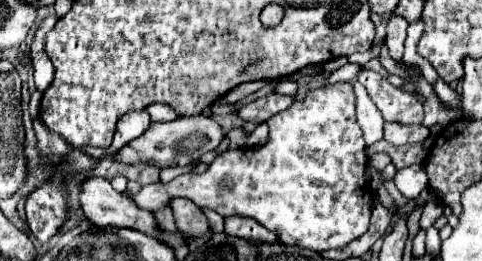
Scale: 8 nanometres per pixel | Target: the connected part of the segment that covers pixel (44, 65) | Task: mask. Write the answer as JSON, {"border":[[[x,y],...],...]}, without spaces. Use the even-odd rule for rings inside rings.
{"border":[[[48,16],[48,18],[40,24],[40,28],[38,28],[38,32],[35,33],[31,45],[34,83],[40,92],[44,92],[44,90],[50,86],[50,82],[54,80],[54,67],[46,54],[46,50],[44,50],[44,38],[46,38],[46,30],[52,30],[56,22],[58,22],[56,16]]]}

